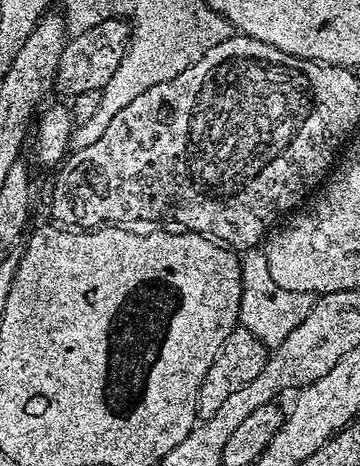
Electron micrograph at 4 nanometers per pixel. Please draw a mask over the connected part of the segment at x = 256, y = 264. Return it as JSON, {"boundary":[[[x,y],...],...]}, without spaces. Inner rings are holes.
{"boundary":[[[248,250],[243,253],[240,267],[242,278],[242,298],[240,299],[239,327],[250,330],[269,350],[280,345],[300,322],[310,314],[316,305],[317,297],[311,292],[295,292],[278,286],[274,278],[270,278],[270,266],[266,266],[263,251]]]}

